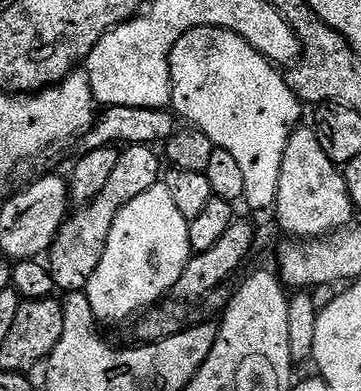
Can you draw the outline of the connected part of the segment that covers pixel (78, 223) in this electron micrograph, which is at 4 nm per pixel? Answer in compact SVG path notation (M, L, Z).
M133 144L124 147L117 160L117 167L105 182L105 187L93 198L75 211L72 211L62 224L51 248L47 253L47 265L58 291L68 293L84 291L91 282L93 271L100 265L107 245L109 232L117 213L141 194L152 191L160 181L163 165L154 147L146 144Z

